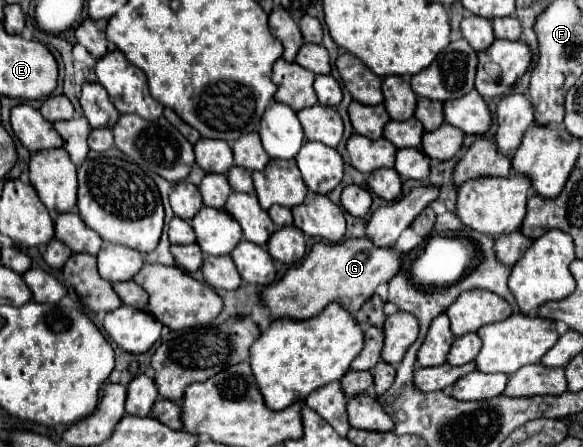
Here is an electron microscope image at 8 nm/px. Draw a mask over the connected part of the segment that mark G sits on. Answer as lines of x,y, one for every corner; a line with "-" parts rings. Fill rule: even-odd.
356,237
342,243
316,243
306,259
296,267
290,267
286,275
262,289
262,303
272,311
272,319
310,319
336,301
350,313
356,313
366,299
370,299
382,281
390,281
400,267
406,253
394,247
380,249
368,237

